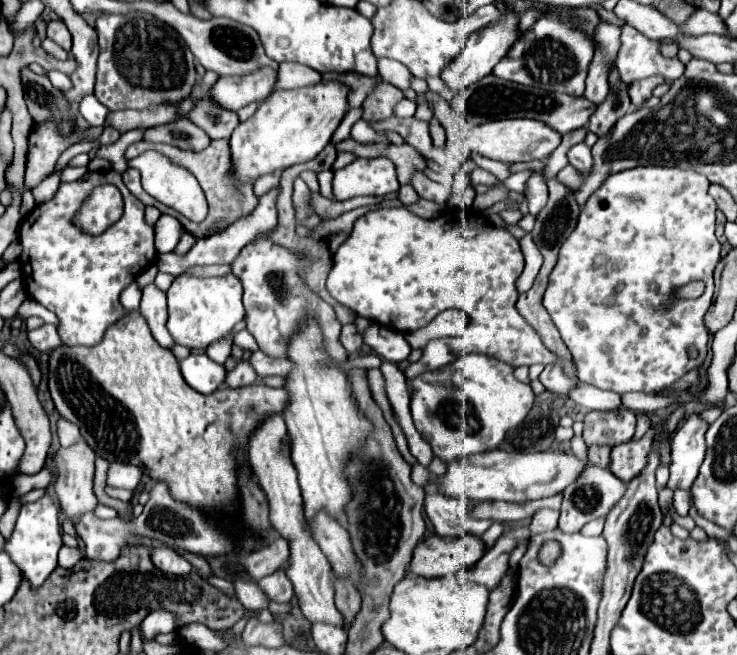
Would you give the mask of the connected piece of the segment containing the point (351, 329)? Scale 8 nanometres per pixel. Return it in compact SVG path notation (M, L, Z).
M354 324L342 326L340 342L342 342L342 346L348 350L348 354L360 354L360 352L362 352L362 346L364 346L362 334L358 332L358 328L356 328Z

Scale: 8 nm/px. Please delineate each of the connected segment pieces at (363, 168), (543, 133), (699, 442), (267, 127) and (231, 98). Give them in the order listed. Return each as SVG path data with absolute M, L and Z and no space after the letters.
M356 158L342 170L334 172L334 198L348 200L354 196L384 196L400 188L396 166L388 158Z
M512 118L512 120L494 120L482 126L476 126L470 136L470 148L480 156L500 160L506 164L512 162L532 162L546 160L562 142L560 132L548 128L548 124L540 124L540 120L528 118Z
M698 414L688 416L680 422L670 442L672 444L672 464L670 464L670 480L666 488L690 490L692 482L698 476L698 468L704 460L706 430L708 430L708 424L704 424Z
M318 82L314 86L276 90L270 94L252 118L238 124L230 138L230 176L236 186L254 184L264 174L286 170L294 164L316 158L348 112L346 94L348 88L340 82Z
M262 68L250 76L222 76L210 88L208 98L212 98L218 108L236 112L250 102L262 102L272 92L274 82L276 72L270 68Z

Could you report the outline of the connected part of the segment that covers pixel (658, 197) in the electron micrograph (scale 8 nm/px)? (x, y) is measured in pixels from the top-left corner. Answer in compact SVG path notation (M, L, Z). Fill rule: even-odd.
M642 166L642 168L632 168L626 172L618 172L614 176L608 176L608 180L586 200L586 204L582 206L580 218L578 218L578 226L574 228L574 232L568 236L568 240L562 244L560 254L558 254L558 264L554 266L552 274L550 274L550 282L548 282L548 290L544 294L544 308L548 310L548 314L552 316L552 322L556 324L564 344L568 346L572 360L576 364L578 370L578 378L586 384L592 384L600 390L608 390L608 392L616 392L616 394L626 394L626 392L644 392L644 394L658 394L662 390L672 388L684 374L688 374L690 370L702 366L702 362L706 360L708 354L708 342L710 342L710 332L704 324L704 314L708 312L712 294L714 294L714 268L720 260L720 242L714 236L714 220L716 220L716 202L710 198L708 194L708 186L710 182L706 180L706 176L692 172L692 170L682 170L682 168L666 168L666 166ZM690 280L702 280L706 284L706 290L700 298L696 300L678 300L672 304L670 310L664 308L666 302L670 302L672 292L678 286L684 286ZM688 346L696 346L700 356L696 360L688 358Z

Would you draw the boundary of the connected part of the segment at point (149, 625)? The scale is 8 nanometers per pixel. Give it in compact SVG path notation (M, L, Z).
M154 610L140 624L140 632L144 638L154 638L156 634L170 634L170 632L178 630L178 626L180 624L178 624L176 616L172 616L172 612Z

